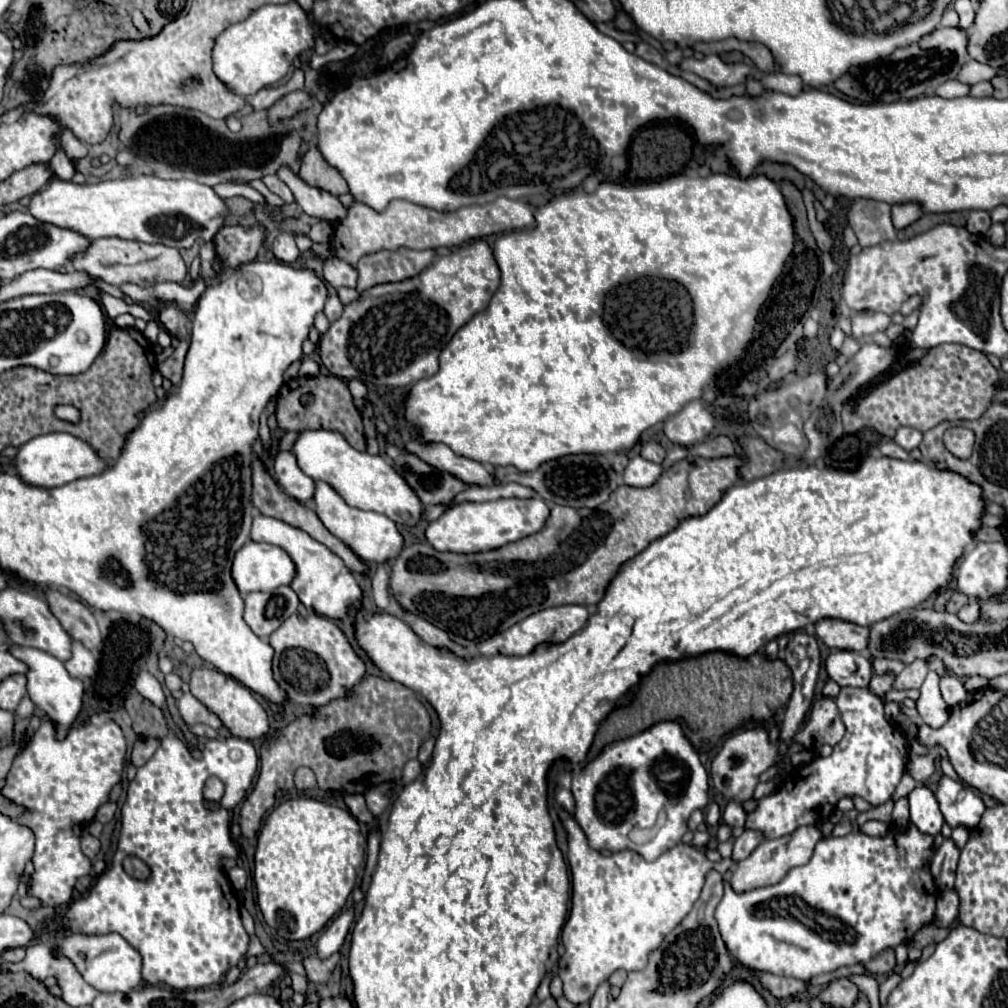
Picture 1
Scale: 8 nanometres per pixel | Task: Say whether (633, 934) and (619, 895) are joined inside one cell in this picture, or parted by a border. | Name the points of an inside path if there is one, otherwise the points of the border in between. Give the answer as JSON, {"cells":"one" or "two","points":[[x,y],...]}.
{"cells":"one","points":[[630,933],[638,906]]}

